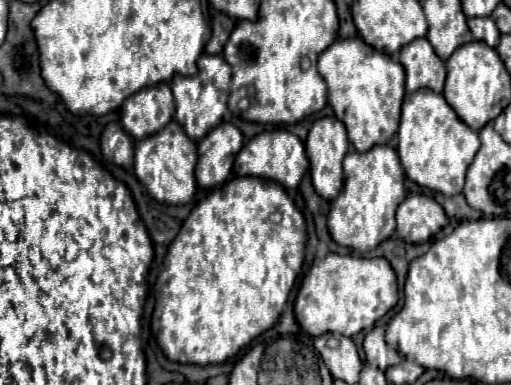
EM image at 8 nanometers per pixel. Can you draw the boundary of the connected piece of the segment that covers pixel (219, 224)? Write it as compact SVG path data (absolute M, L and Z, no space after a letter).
M234 177L202 199L182 223L180 233L170 243L166 265L155 284L155 308L151 332L164 355L176 363L210 365L234 357L252 339L268 331L280 317L290 289L302 269L306 245L306 225L302 243L302 213L272 179Z

